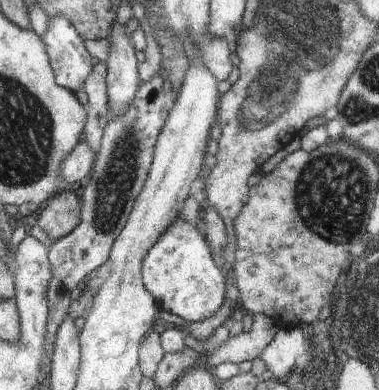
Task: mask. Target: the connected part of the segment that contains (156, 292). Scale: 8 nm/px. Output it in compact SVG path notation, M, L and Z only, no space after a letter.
M175 218L159 236L155 245L148 249L142 261L142 280L157 307L191 323L202 322L215 315L221 307L225 295L225 278L213 262L210 247L204 237L205 235L199 232L197 227L189 224L183 218Z

